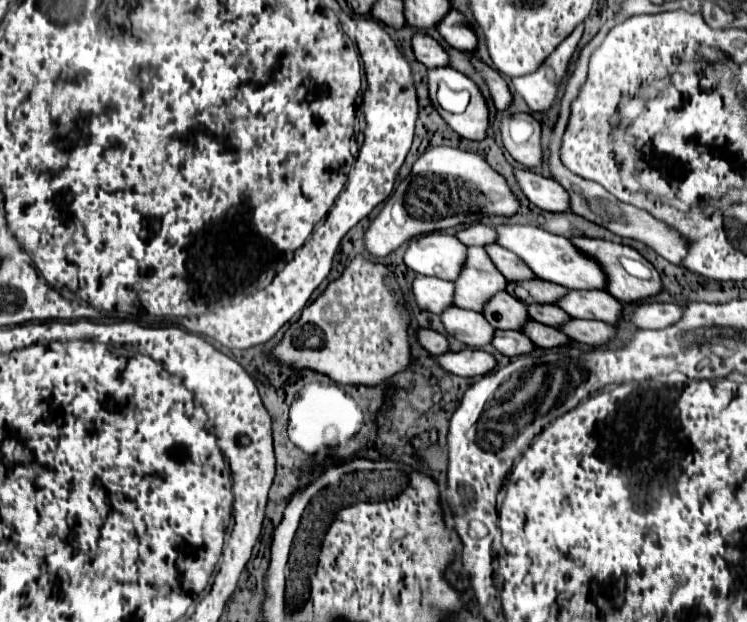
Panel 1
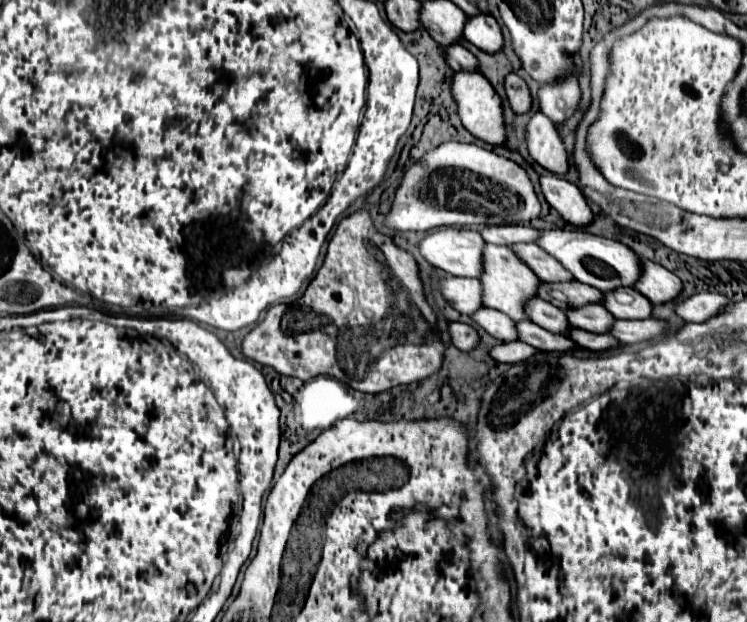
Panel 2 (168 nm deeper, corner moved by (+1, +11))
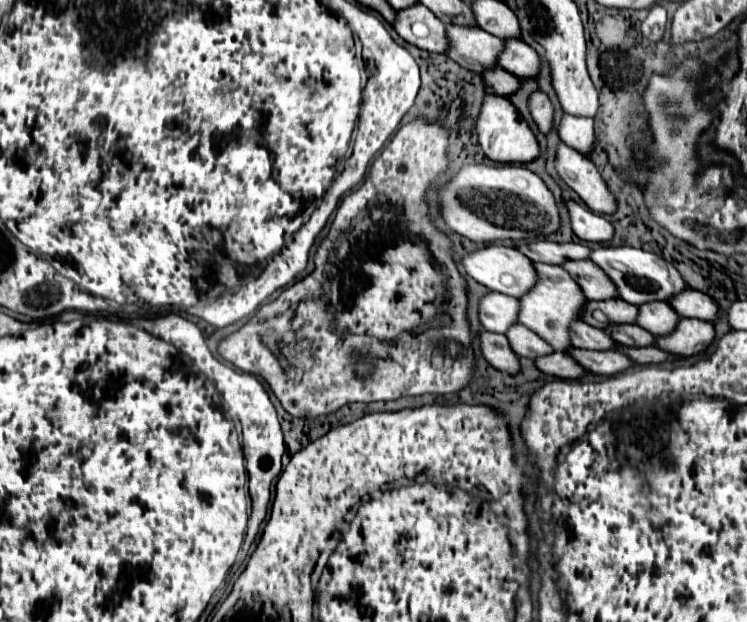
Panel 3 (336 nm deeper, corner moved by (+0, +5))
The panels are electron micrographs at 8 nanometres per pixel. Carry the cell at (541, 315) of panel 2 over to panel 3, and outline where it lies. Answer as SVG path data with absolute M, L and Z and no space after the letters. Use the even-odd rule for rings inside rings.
M583 321L573 323L571 343L577 349L591 349L591 351L609 351L609 349L617 347L615 339L607 331L591 327L591 325L583 323Z

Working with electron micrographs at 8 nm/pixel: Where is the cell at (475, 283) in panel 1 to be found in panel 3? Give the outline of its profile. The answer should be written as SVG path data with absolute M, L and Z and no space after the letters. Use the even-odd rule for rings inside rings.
M537 263L535 267L539 273L539 283L533 287L533 291L529 291L529 295L523 295L519 299L521 301L519 321L525 327L533 329L537 335L541 335L549 345L553 345L555 351L567 351L571 347L571 337L569 337L571 323L581 319L581 311L589 303L589 299L583 295L575 277L569 275L563 267L545 265L545 263Z

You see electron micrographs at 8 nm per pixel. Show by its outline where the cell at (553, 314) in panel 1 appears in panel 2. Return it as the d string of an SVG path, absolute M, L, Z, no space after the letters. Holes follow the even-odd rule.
M586 303L582 307L568 307L566 309L566 319L570 325L576 325L578 329L588 329L592 333L604 333L608 325L614 321L600 303Z

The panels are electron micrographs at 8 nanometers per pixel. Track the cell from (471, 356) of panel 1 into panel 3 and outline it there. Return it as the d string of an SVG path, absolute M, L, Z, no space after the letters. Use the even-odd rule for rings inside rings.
M553 353L541 359L535 359L537 367L547 373L553 375L557 379L581 379L585 375L589 375L589 371L585 367L581 367L569 353Z

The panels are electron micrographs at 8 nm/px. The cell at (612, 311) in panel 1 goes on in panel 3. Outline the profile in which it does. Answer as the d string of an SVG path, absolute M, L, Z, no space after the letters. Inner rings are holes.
M655 301L655 303L645 303L639 307L637 325L645 327L653 335L669 335L675 331L679 319L681 317L669 303Z

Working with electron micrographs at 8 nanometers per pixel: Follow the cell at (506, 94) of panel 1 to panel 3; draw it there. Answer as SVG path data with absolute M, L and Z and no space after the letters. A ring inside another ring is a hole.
M535 91L531 95L531 99L529 99L529 109L531 109L531 115L533 115L535 123L539 125L539 129L543 133L549 133L553 129L553 113L555 113L555 109L553 109L547 93Z

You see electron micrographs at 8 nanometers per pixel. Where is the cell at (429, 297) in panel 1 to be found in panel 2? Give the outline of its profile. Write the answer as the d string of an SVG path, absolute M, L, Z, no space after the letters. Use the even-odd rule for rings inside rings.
M444 277L438 281L438 291L458 313L470 315L482 307L480 281L468 277Z

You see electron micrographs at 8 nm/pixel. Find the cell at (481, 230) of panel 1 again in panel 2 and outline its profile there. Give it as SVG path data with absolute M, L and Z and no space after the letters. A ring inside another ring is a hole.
M524 223L514 225L486 225L480 235L486 243L496 245L512 245L512 243L532 243L536 241L536 229Z

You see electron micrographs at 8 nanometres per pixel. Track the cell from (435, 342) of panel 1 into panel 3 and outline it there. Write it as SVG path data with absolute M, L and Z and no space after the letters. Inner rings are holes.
M483 331L481 333L481 351L483 357L499 371L505 371L509 375L517 375L521 371L519 365L519 357L515 355L515 351L511 349L509 341L505 335L499 333L489 333Z

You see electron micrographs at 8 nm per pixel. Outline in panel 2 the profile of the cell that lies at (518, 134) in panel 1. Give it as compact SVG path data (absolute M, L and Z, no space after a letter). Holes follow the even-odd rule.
M540 111L532 113L524 129L524 137L528 153L536 163L556 175L564 175L568 171L568 153L558 137L554 123L546 115Z

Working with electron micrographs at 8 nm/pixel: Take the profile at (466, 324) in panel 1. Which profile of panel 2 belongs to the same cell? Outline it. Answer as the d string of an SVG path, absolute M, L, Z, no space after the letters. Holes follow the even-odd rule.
M480 307L476 313L472 313L472 319L474 319L476 325L480 325L486 333L490 333L498 341L512 341L512 339L516 339L514 321L508 315L496 311L496 309Z

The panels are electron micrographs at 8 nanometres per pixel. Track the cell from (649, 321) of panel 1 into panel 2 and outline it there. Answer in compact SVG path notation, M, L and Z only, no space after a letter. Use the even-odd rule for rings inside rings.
M696 293L684 301L678 301L674 305L674 311L684 321L706 321L708 317L712 317L712 313L716 313L726 303L728 299L718 293Z

